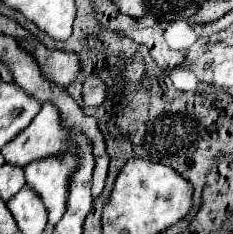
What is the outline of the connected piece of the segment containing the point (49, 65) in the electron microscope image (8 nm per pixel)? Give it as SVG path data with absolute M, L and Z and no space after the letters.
M37 43L31 49L31 55L39 61L47 79L53 79L61 87L73 85L81 75L81 59L77 53L47 49L45 45Z

